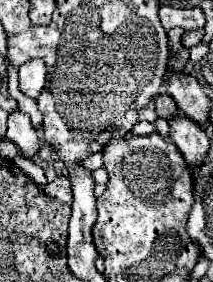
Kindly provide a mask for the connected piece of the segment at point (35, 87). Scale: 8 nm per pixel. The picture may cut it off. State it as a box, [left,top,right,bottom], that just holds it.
[19,59,45,97]

